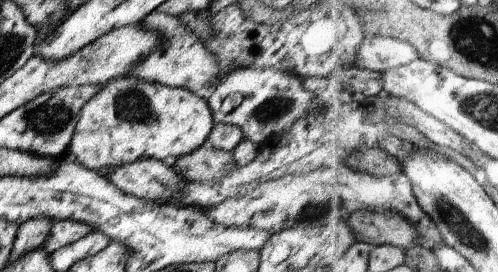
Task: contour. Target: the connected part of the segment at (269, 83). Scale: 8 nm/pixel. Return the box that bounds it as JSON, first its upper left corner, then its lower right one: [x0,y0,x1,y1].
[206,66,319,147]

